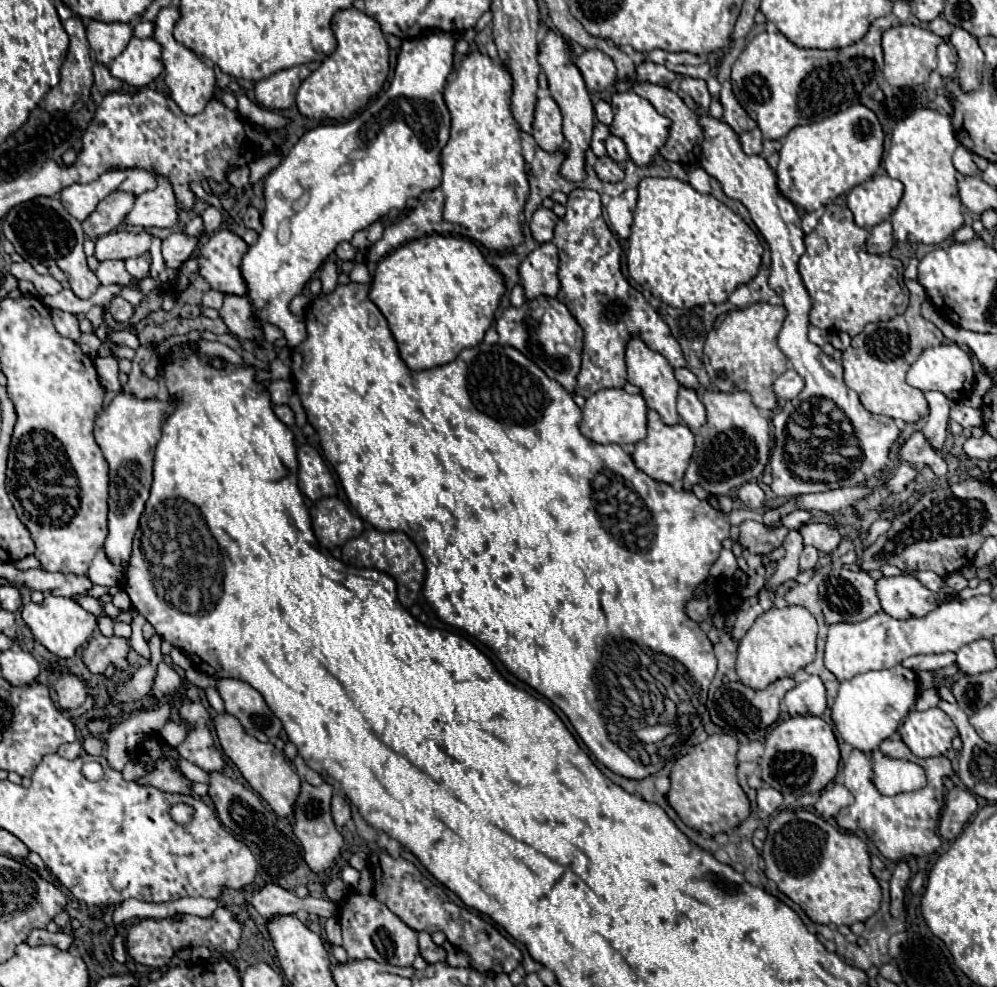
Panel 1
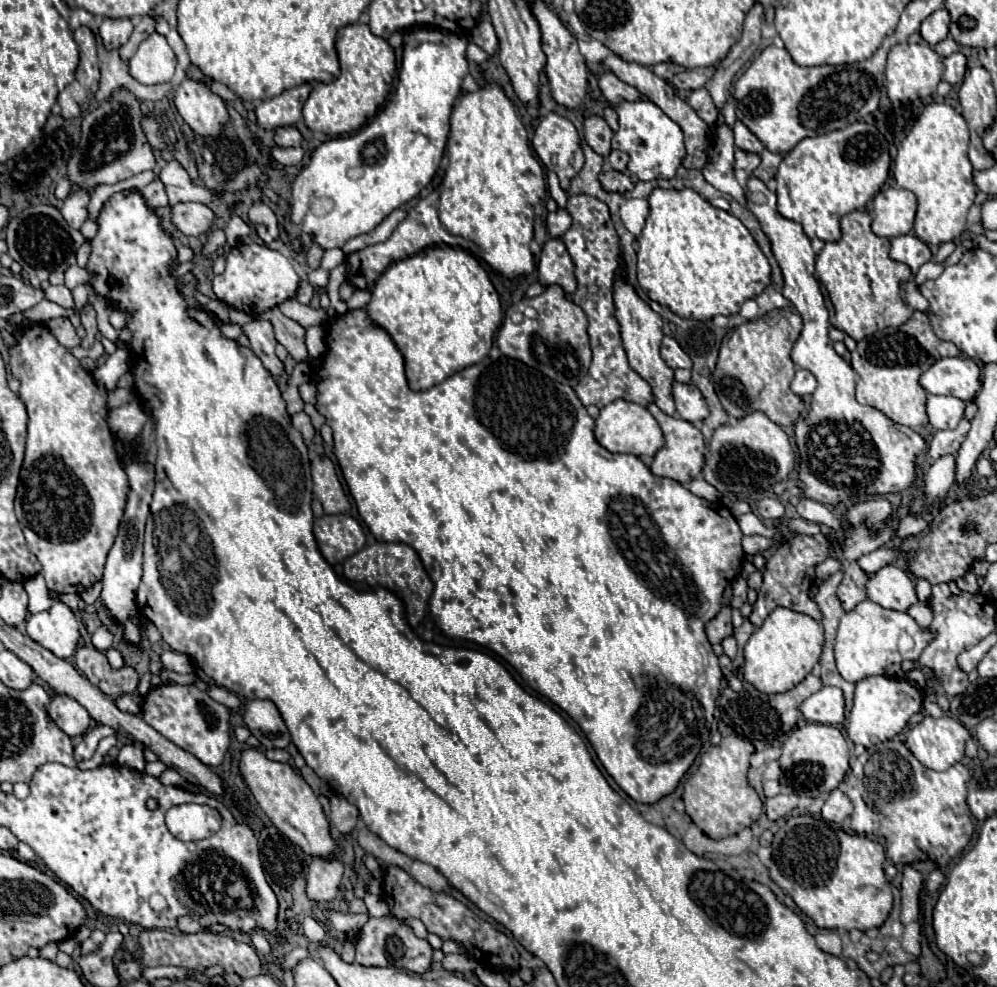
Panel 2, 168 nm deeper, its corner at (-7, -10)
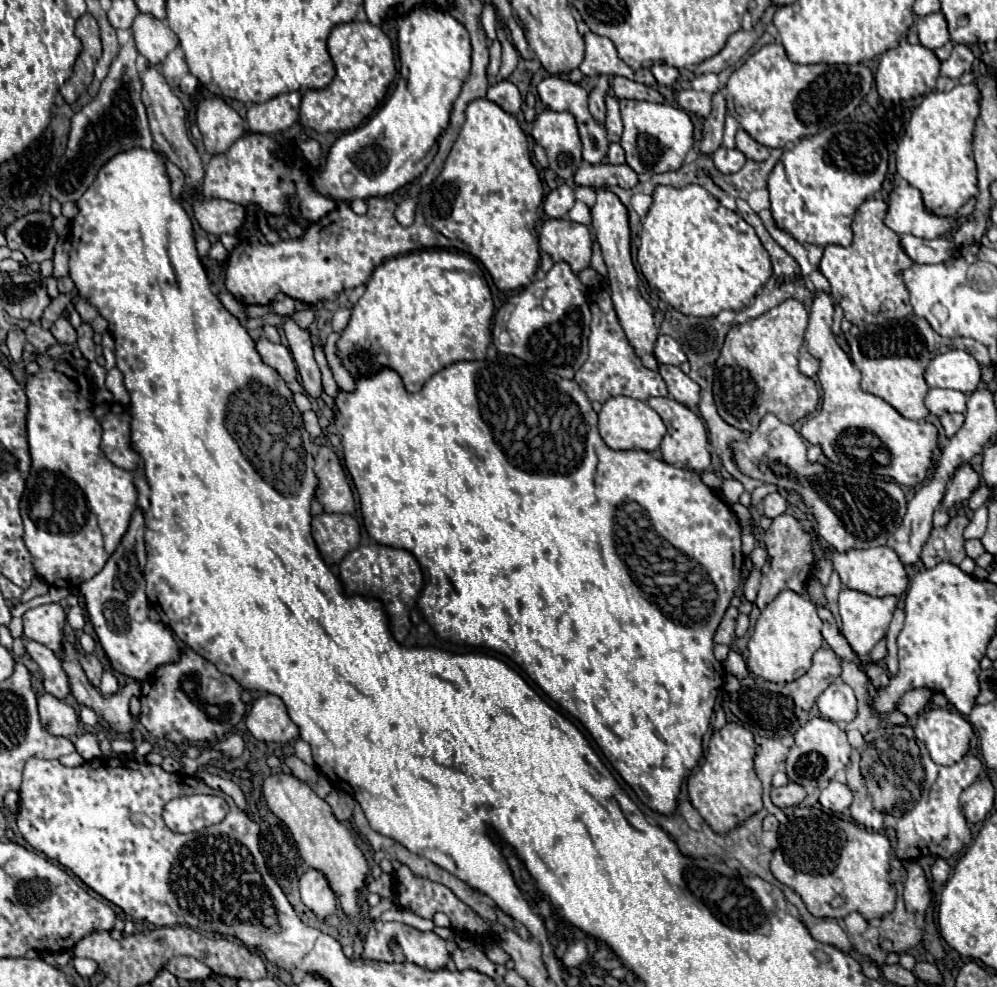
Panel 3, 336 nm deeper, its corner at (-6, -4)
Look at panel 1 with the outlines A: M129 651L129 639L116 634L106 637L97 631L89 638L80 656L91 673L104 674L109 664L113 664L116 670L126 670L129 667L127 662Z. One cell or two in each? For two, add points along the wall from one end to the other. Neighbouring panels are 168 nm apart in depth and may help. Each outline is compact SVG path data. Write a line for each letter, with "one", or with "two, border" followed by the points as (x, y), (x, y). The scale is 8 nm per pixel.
A: one

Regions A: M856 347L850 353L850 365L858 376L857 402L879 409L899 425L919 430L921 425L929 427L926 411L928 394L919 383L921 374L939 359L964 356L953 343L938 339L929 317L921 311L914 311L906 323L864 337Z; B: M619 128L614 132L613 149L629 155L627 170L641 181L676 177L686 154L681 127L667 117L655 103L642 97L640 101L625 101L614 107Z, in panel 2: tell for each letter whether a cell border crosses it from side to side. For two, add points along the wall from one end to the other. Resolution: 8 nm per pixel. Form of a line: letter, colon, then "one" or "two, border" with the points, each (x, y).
A: one
B: one

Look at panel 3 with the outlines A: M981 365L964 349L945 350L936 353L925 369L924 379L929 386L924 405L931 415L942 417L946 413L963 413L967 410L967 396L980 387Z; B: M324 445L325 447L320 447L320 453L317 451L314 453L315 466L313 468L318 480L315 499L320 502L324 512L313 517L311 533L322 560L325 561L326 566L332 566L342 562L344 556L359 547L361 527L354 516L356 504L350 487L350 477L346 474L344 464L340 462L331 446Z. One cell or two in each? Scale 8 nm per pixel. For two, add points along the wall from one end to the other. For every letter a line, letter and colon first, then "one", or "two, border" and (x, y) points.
A: two, border (929, 388), (952, 388), (960, 390), (967, 395)
B: two, border (324, 512), (351, 513), (353, 515)

